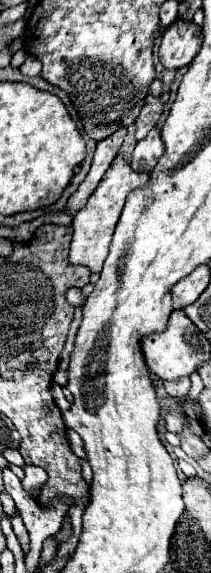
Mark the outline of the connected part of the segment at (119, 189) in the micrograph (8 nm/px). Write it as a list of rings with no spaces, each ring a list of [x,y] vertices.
[[[116,156],[114,158],[110,170],[104,174],[104,178],[98,184],[98,188],[90,194],[88,202],[84,204],[84,208],[74,216],[70,264],[88,266],[92,272],[100,272],[102,270],[104,258],[108,256],[108,244],[112,240],[112,234],[114,234],[116,222],[120,218],[120,212],[124,208],[126,196],[134,188],[140,188],[146,182],[146,178],[148,178],[148,172],[134,172],[124,156]]]

